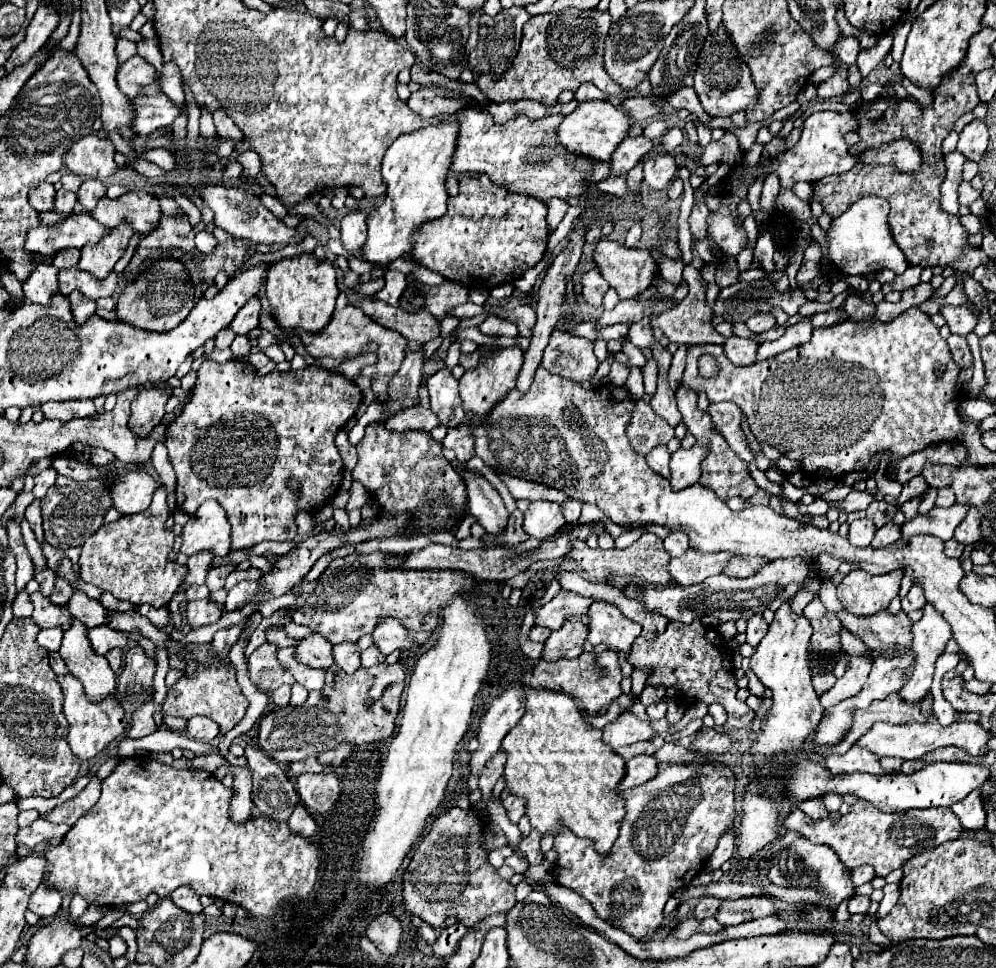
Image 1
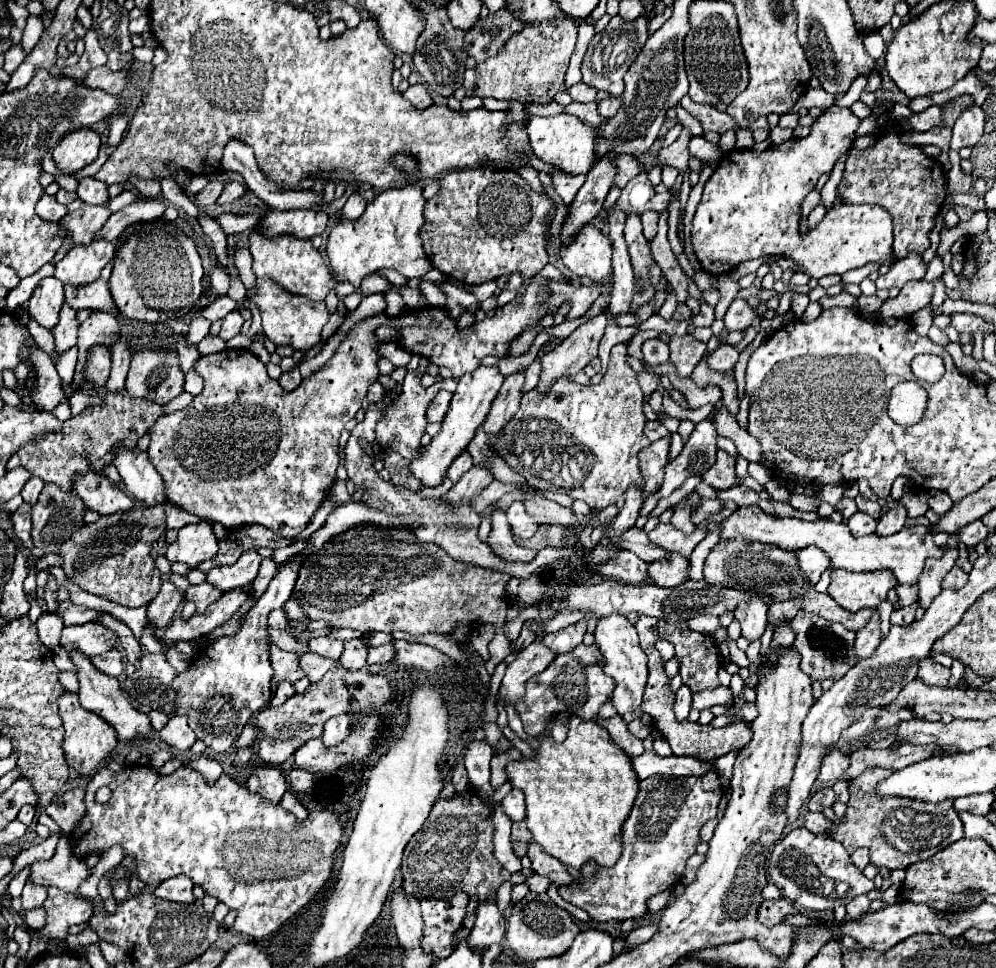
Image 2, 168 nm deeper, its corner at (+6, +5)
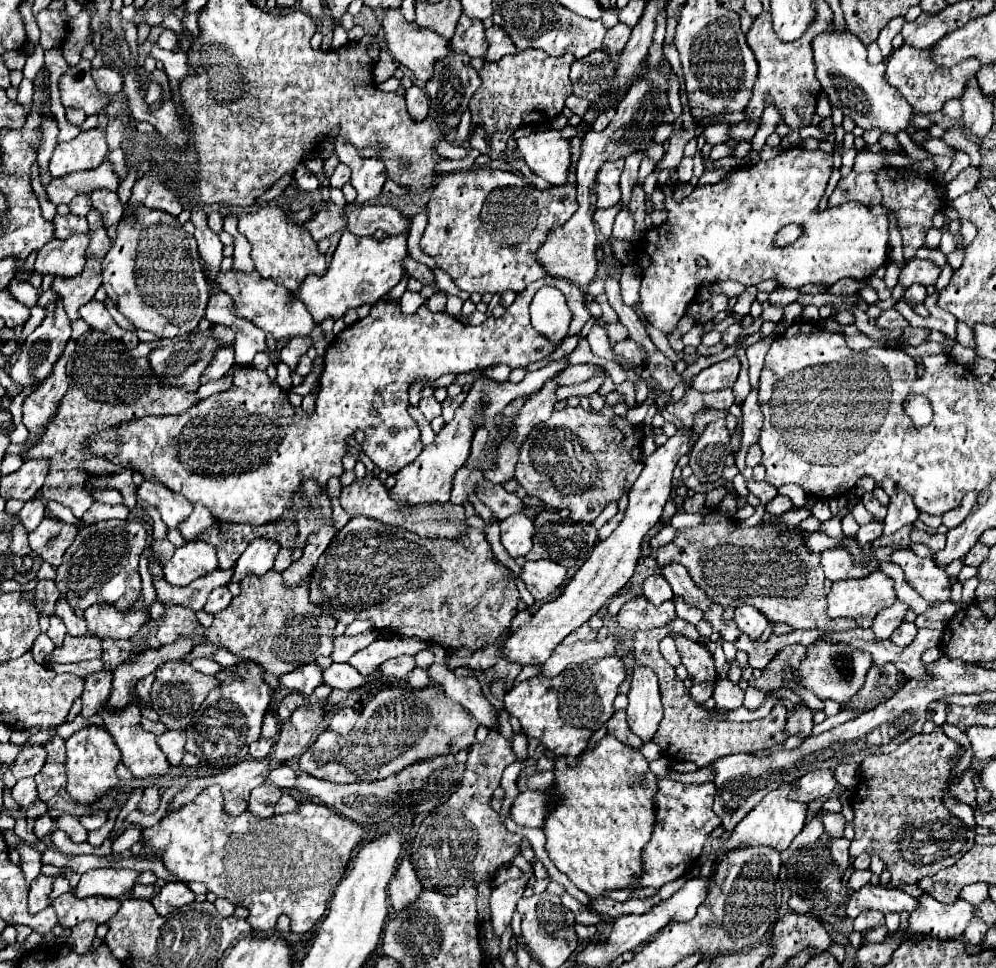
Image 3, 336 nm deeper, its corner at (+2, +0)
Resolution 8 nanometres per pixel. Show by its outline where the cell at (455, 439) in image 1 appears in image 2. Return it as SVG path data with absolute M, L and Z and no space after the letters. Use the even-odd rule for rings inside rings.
M462 452L462 454L458 456L458 460L454 460L454 464L450 464L450 468L448 468L448 478L450 478L452 482L458 482L458 478L460 478L466 470L470 470L470 468L472 468L470 454L468 454L468 452Z

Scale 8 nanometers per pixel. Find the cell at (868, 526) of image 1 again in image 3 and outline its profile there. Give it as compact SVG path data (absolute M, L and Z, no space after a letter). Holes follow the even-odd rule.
M870 521L870 523L866 523L866 525L862 525L860 527L860 531L858 531L858 541L860 543L868 543L868 541L874 541L874 539L878 539L882 535L882 521Z

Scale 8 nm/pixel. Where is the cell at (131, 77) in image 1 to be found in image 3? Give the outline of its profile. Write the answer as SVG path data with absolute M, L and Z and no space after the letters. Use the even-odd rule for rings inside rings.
M80 59L80 63L76 67L68 69L60 77L58 89L60 89L60 101L66 109L68 107L84 109L86 115L94 115L94 113L102 111L108 103L108 95L102 95L90 77L88 59Z

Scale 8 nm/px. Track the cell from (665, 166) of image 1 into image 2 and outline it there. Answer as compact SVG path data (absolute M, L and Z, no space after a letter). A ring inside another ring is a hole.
M622 154L616 158L616 166L618 166L618 176L614 180L614 186L620 186L624 188L632 178L636 178L640 174L640 160L632 154Z

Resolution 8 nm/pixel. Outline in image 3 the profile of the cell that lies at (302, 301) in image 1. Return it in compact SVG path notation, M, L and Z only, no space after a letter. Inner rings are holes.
M260 205L252 211L240 213L238 231L252 245L252 259L254 259L256 271L266 279L278 281L278 285L290 289L292 293L302 285L306 275L310 275L310 273L324 275L326 273L326 257L318 251L316 241L310 237L310 233L304 229L304 225L290 221L290 211L286 211L282 207Z

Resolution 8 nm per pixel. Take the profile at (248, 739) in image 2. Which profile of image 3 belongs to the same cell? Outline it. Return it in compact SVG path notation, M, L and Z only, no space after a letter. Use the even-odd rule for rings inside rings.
M268 711L262 725L262 737L274 737L274 735L278 735L278 719L274 711Z

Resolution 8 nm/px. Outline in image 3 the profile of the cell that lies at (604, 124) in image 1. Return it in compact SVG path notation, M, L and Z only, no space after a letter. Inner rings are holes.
M556 129L536 131L516 139L518 151L526 165L550 185L562 185L568 179L570 167L570 141L560 139Z

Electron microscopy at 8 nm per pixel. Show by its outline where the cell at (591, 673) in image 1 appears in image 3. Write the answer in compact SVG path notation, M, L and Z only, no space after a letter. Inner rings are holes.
M604 657L600 661L570 665L570 669L556 677L526 679L506 693L504 703L508 711L520 719L528 737L538 739L554 755L578 757L586 749L592 733L614 715L614 699L624 677L626 671L620 657Z

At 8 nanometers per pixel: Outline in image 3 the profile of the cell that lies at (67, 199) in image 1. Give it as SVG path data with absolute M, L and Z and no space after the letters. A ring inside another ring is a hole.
M78 195L74 197L74 201L70 203L70 211L78 217L86 217L88 211L92 209L92 203L90 203L90 195Z

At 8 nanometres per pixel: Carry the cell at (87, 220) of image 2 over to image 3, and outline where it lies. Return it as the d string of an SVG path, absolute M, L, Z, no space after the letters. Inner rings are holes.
M72 235L66 241L54 239L46 243L36 257L34 273L52 277L76 277L84 269L84 253L90 243L90 235Z

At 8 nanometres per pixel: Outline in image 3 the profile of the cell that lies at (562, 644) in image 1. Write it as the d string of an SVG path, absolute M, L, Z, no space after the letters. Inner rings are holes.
M584 623L582 627L574 629L574 631L564 639L564 643L570 645L570 643L576 643L576 641L594 641L594 639L596 639L596 631L594 631L588 623Z

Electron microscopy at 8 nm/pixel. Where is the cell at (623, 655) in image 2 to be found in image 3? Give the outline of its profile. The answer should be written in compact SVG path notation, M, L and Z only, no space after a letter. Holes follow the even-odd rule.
M634 667L632 689L628 693L626 721L632 733L636 733L642 743L652 741L660 719L662 719L662 701L658 691L658 679L648 667Z

